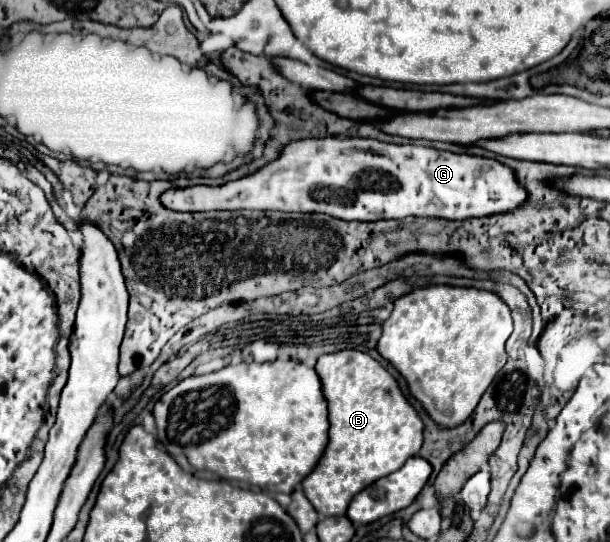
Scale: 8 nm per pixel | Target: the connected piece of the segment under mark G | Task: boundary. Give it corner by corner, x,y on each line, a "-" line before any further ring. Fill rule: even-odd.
308,138
290,142
278,160
266,164
256,174
228,182
224,186
192,186
172,188
162,194
162,202
180,212
206,210
280,210
280,212
320,212
340,220
398,220
406,216
468,220
518,210
528,198
526,188
518,182
512,168
494,158
452,154
436,148
414,144
386,144
368,138

